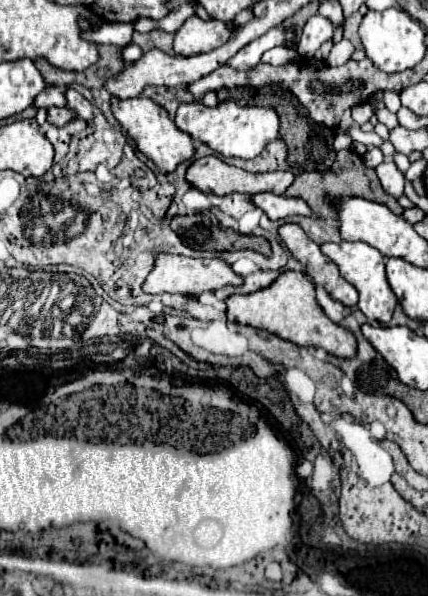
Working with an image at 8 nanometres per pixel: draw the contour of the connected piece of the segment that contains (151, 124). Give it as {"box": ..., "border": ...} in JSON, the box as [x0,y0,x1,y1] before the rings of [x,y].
{"box":[111,96,195,174],"border":[[[137,96],[131,100],[111,100],[111,106],[113,106],[113,116],[121,124],[121,128],[135,140],[137,150],[141,154],[145,154],[159,168],[161,174],[175,172],[175,168],[181,162],[189,160],[195,154],[193,138],[187,136],[185,132],[181,132],[175,126],[175,122],[169,118],[167,110],[159,108],[159,104],[155,104],[153,100]]]}

